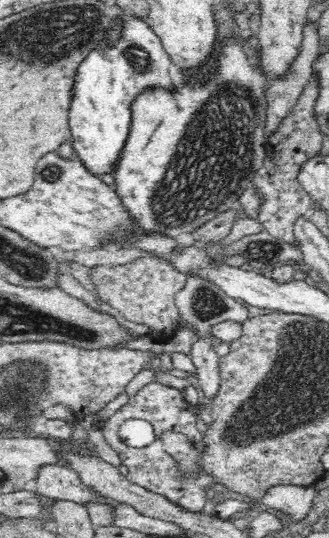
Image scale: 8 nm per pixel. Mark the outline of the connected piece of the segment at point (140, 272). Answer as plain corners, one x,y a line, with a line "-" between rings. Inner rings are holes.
139,257
132,262
124,265
100,265
88,267
88,276
100,296
100,300
108,306
112,306
114,310
122,313
122,316
130,322
136,324
146,324
150,328
149,336
160,342
168,342
170,338
174,338
176,330
181,329
180,320
182,313
178,309
178,305
174,298
178,292
186,286
187,277
179,272
176,272
168,263
154,257

